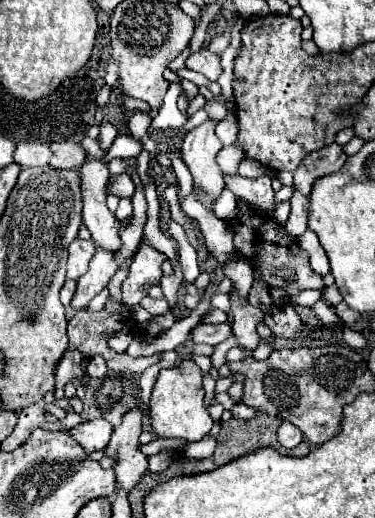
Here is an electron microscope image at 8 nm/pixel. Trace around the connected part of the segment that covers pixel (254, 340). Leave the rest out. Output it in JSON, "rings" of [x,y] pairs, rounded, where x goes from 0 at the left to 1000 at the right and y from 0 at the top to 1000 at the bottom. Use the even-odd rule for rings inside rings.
{"rings":[[[629,568],[619,571],[619,598],[624,598],[619,641],[624,641],[629,656],[645,664],[645,672],[672,680],[683,672],[683,664],[693,660],[683,629],[704,618],[704,602],[677,591],[645,591],[640,571],[629,571]]]}

